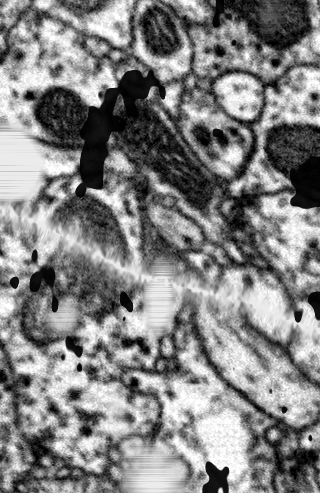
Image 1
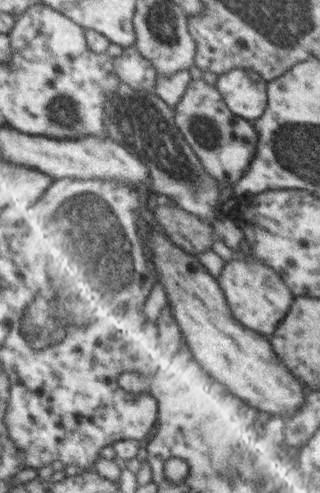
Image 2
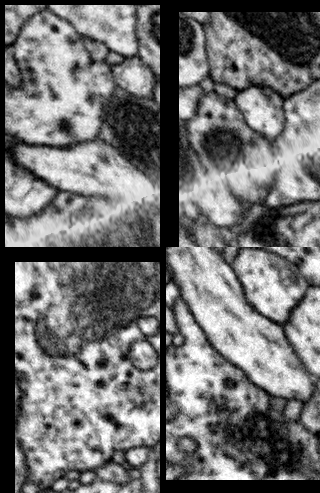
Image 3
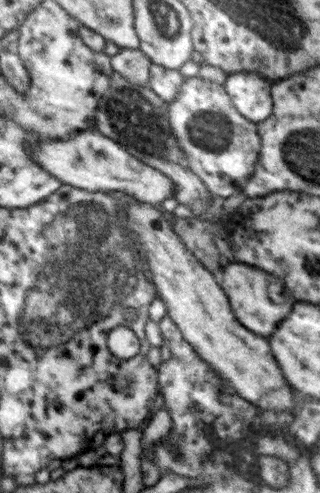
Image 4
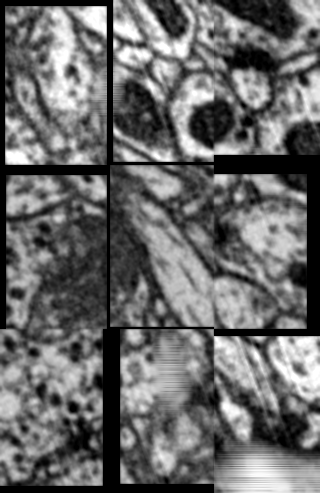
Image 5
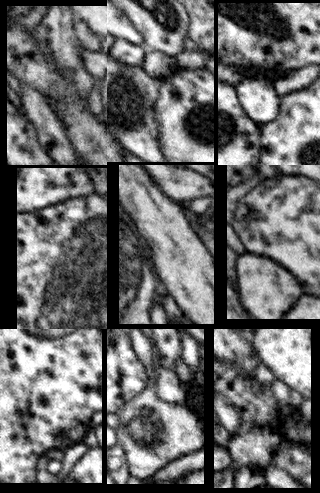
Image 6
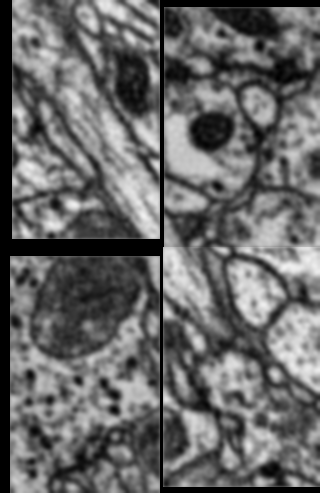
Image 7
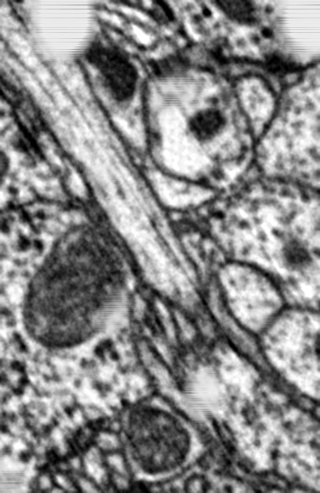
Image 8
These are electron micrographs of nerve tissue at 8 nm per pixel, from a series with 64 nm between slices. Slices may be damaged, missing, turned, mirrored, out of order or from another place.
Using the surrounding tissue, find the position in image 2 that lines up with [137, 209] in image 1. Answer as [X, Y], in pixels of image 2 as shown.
[140, 207]

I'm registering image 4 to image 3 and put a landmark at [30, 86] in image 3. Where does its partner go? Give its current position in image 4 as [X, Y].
[32, 79]

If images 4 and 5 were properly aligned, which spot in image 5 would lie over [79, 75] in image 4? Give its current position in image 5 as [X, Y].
[83, 81]

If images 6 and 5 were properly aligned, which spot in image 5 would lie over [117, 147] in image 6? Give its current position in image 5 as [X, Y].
[123, 147]

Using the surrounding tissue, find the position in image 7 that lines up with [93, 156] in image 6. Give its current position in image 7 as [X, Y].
[97, 142]

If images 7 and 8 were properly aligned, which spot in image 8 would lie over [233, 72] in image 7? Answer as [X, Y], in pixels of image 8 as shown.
[229, 65]

